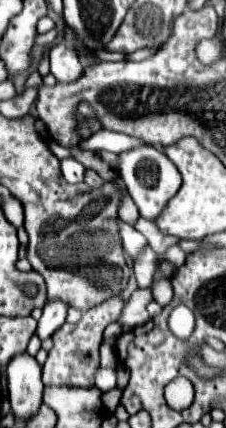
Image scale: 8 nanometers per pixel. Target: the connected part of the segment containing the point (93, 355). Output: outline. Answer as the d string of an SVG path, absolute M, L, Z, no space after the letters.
M117 293L103 303L87 309L79 323L63 323L53 333L53 347L49 351L49 359L43 365L43 383L45 385L75 385L87 387L95 381L95 373L99 369L99 348L103 341L103 331L109 323L117 321L125 301L121 293Z

